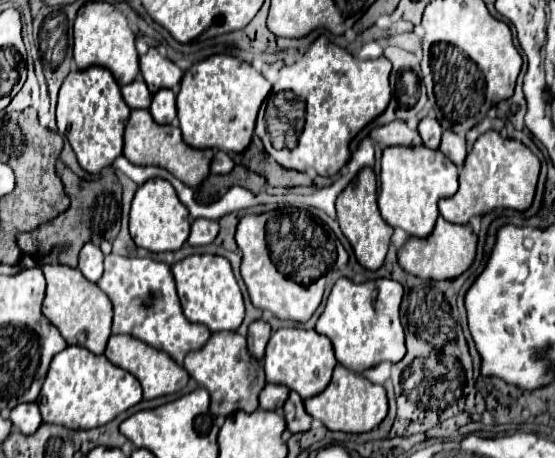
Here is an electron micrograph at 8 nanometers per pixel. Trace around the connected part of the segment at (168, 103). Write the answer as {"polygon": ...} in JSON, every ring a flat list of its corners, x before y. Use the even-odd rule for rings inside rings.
{"polygon":[[159,90,153,96,153,104,151,104,149,112,153,114,155,122,171,124,177,116,177,112,175,112,175,94,171,90]]}

